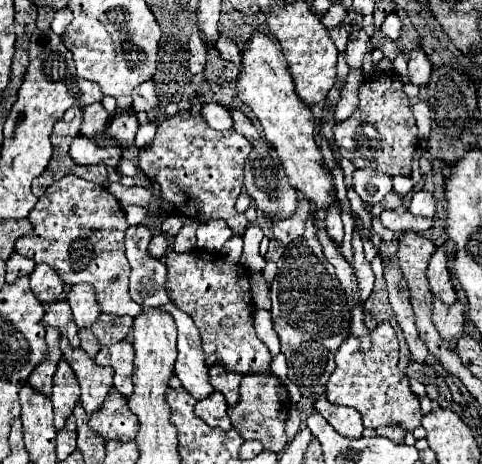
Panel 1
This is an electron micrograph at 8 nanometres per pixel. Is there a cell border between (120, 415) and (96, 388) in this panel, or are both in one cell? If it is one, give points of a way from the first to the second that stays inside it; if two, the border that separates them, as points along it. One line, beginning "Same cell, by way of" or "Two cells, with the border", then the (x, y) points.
Two cells, with the border (89, 416), (92, 416), (93, 414), (96, 414), (98, 412), (98, 409), (102, 407), (104, 401), (108, 398), (108, 393), (114, 389)

